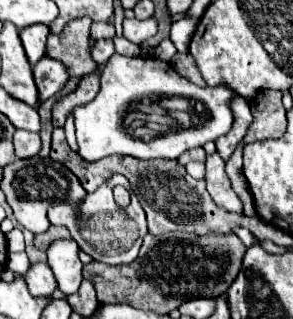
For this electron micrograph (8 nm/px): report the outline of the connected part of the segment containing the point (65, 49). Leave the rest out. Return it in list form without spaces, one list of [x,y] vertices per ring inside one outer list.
[[[88,17],[74,19],[60,35],[48,37],[46,53],[66,63],[70,77],[88,75],[98,67],[90,55],[90,23]]]

